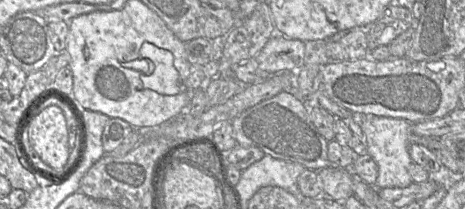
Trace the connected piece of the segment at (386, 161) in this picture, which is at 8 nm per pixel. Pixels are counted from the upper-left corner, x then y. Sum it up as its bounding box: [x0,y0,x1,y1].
[353,114,440,189]

